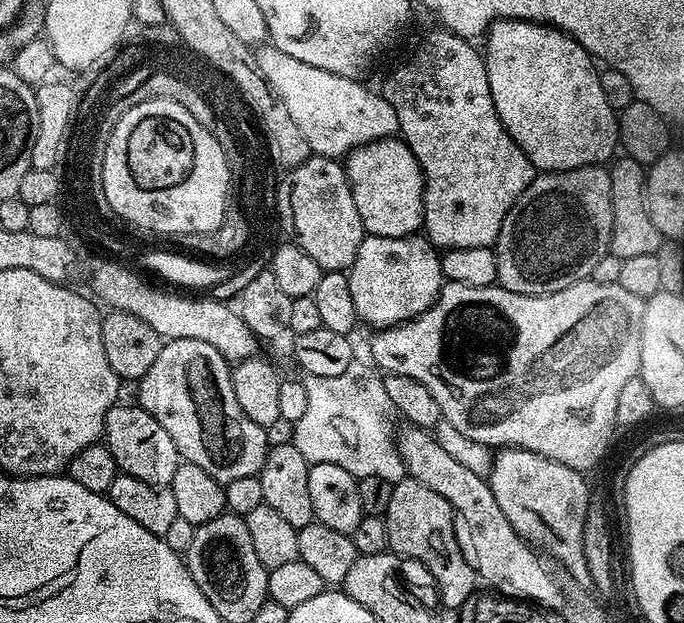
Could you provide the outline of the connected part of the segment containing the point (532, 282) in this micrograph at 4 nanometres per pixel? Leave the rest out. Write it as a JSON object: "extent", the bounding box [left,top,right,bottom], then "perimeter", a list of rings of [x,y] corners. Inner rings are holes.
{"extent":[494,164,612,296],"perimeter":[[[591,164],[565,172],[540,172],[533,175],[524,193],[510,206],[506,218],[502,218],[502,226],[498,230],[494,245],[494,267],[499,287],[527,296],[541,296],[566,290],[566,286],[589,279],[592,267],[608,243],[611,229],[612,207],[607,167]]]}

